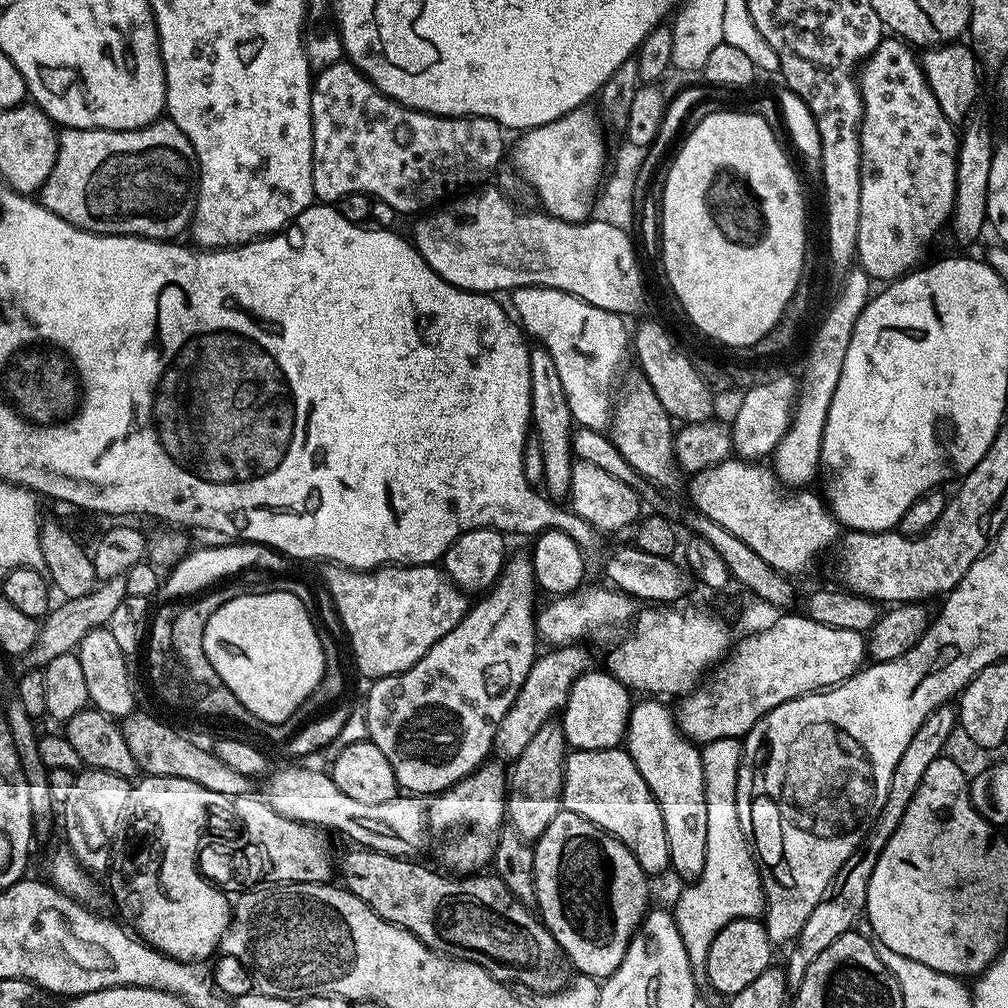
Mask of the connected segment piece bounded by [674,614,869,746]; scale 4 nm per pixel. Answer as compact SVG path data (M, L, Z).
M781 614L778 622L765 632L745 635L743 637L745 640L741 644L739 641L734 651L711 669L706 680L708 688L697 686L679 701L680 709L677 707L674 715L677 724L689 740L703 746L715 740L743 738L771 708L782 706L782 702L790 702L799 696L811 692L823 692L824 689L832 688L835 684L846 682L865 667L869 659L865 633L822 626L822 622L814 622L803 614L788 615L792 614Z

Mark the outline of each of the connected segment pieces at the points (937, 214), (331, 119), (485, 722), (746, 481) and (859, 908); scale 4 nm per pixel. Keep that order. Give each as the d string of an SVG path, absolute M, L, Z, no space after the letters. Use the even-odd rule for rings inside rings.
M885 38L858 72L864 117L860 123L862 214L858 214L856 260L876 282L891 282L913 271L923 261L920 259L940 227L951 221L952 209L956 207L958 132L942 114L942 106L938 106L938 98L934 98L934 90L920 65L920 56L911 51L915 52L903 39Z
M341 62L329 68L323 68L315 77L312 86L312 97L310 98L310 114L312 115L312 181L314 182L314 197L317 201L329 206L335 205L339 200L346 198L350 194L361 192L386 202L398 214L404 214L404 212L420 214L433 206L439 205L441 202L447 201L449 198L455 197L457 194L463 193L465 190L487 185L497 175L497 171L502 164L500 159L504 156L504 136L506 136L506 132L496 120L491 120L485 116L435 116L429 112L420 112L416 108L407 108L404 104L399 104L398 101L388 97L381 88L375 88L360 73L360 70L350 62Z
M527 555L520 556L517 560L509 559L504 565L504 570L500 574L500 579L492 585L487 594L481 595L480 600L471 605L466 615L462 618L462 622L458 622L458 626L454 626L454 630L450 630L450 634L444 639L438 641L434 646L430 646L430 650L419 660L414 667L405 672L399 672L397 676L383 676L381 680L371 681L372 689L368 692L368 704L363 705L363 710L368 715L368 739L374 746L378 746L378 750L382 750L382 754L386 754L386 758L390 762L390 766L394 770L394 778L397 785L405 793L408 794L439 794L451 788L462 778L469 776L471 772L475 772L481 764L489 759L489 754L493 751L493 740L496 731L500 727L506 712L510 710L510 706L515 701L515 696L519 694L521 682L530 673L531 666L538 657L538 633L536 630L536 618L538 615L538 603L536 604L536 592L538 593L538 585L536 583L536 575L532 569L532 561ZM448 656L452 660L456 660L456 668L464 676L485 676L488 680L514 680L513 684L448 684Z
M729 458L720 464L695 473L687 481L686 492L692 495L695 511L740 538L779 572L804 572L820 552L837 543L842 528L827 503L812 490L793 490L764 462Z
M951 703L944 704L940 708L935 708L928 715L926 722L918 726L914 738L910 738L910 746L906 746L902 758L898 758L898 766L894 766L894 778L890 778L890 790L886 794L886 802L874 822L874 826L869 830L868 837L861 847L842 862L842 870L834 874L826 894L814 906L814 911L810 913L810 918L806 918L806 926L797 934L794 943L791 945L792 953L788 956L786 963L786 975L788 977L788 991L795 994L798 986L802 986L802 978L806 970L810 970L810 962L830 946L830 942L835 942L842 938L842 934L853 931L857 927L856 919L865 915L868 907L868 891L870 890L870 874L874 874L874 866L878 866L878 858L890 842L890 834L898 830L898 822L902 822L902 814L906 814L906 806L910 806L910 798L918 790L922 782L922 774L926 774L926 769L930 767L930 762L934 762L945 751L948 739L958 728L958 712Z

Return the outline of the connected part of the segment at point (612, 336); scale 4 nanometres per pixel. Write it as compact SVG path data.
M514 288L511 296L511 311L521 329L554 358L573 421L581 428L607 429L620 367L630 356L630 328L624 325L625 317L590 306L590 302L574 294L553 288Z

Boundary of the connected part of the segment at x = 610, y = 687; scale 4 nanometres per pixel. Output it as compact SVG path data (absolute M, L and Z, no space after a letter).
M586 671L573 682L568 700L562 709L564 737L567 747L572 750L585 752L618 748L626 740L628 716L632 713L634 703L633 693L608 671L596 671Z

